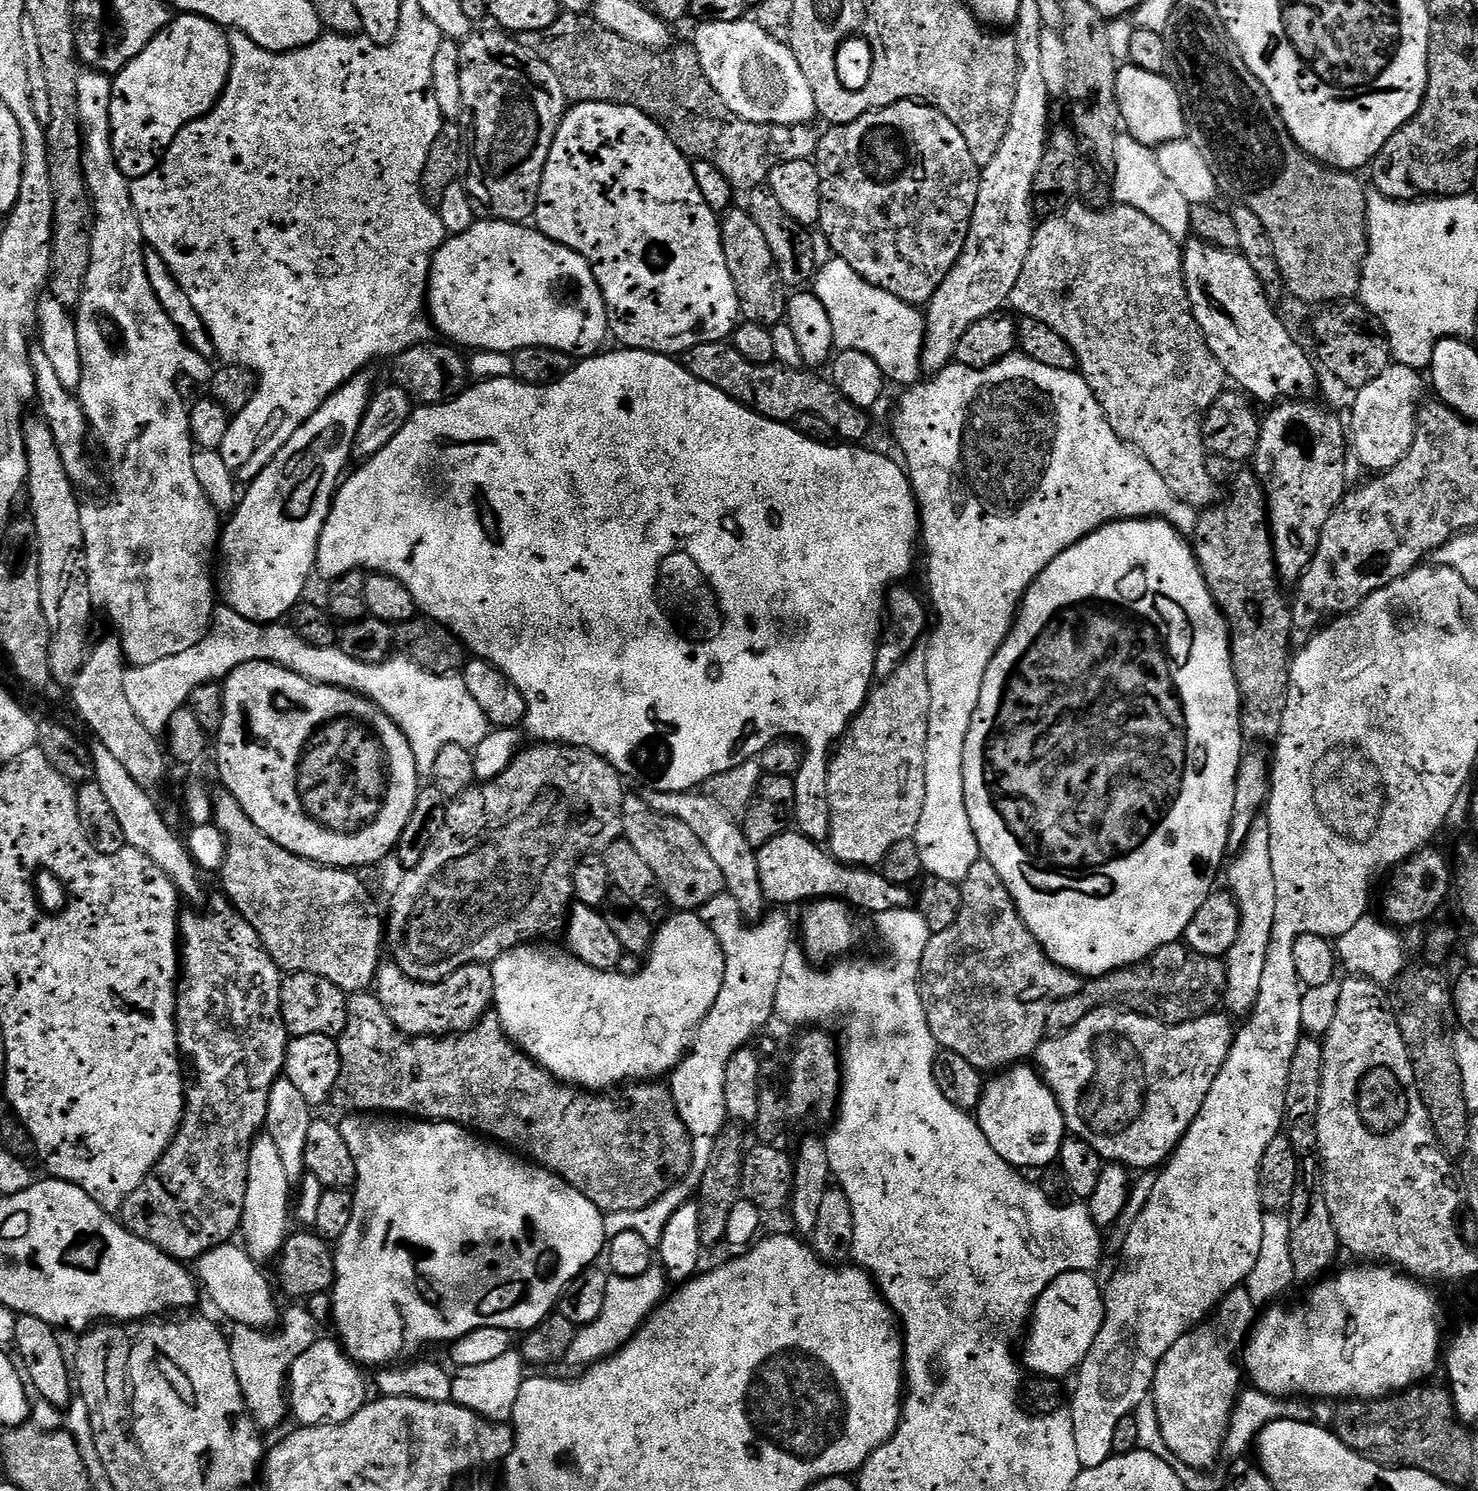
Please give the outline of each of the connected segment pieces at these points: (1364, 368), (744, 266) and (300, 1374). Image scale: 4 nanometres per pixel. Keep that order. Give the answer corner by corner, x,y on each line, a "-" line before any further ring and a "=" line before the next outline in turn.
1337,302
1319,309
1312,320
1312,332
1320,347
1319,363
1332,376
1337,376
1346,387
1359,390
1366,382
1374,382
1382,370
1393,363
1392,352
1388,349
1388,337
1376,317
1359,302
=
729,210
720,220
720,237
723,253
726,254
726,266
734,278
734,286
739,298
741,317
749,324
772,327
781,323
787,315
787,291
781,282
778,268
774,266
774,256
766,237
754,218
746,210
=
317,1338
314,1346
310,1346
310,1350
306,1350
306,1354
302,1354
294,1362
290,1373
290,1412
294,1417
295,1423
300,1426
309,1424
337,1424
338,1422
346,1422
346,1418
354,1418
354,1414
358,1414
358,1410
362,1410
366,1401
369,1399
370,1384
364,1381
361,1365
357,1364
347,1352
344,1351
339,1339
324,1340

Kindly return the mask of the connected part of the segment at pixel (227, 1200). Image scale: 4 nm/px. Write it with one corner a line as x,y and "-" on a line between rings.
217,894
212,901
210,900
207,901
208,912
202,913
201,916
196,912
188,912
185,916
183,913
178,920
178,940
182,945
182,975
179,977
176,990
176,1037
180,1043
181,1057
186,1061
187,1067
188,1064
192,1067
190,1087
187,1089
184,1102
184,1119
180,1121
180,1128
176,1131
172,1145
164,1151
162,1158
152,1167
151,1174
144,1179
142,1186
138,1186
138,1190
134,1190
130,1198
126,1198
126,1202
118,1213
120,1223
126,1230
130,1230
130,1234
158,1246
158,1250
162,1250
167,1256
172,1256
181,1262
199,1261
200,1257
217,1248
219,1244
229,1243
235,1237
232,1235
240,1232
242,1214
246,1206
250,1150
252,1143
267,1125
267,1103
270,1102
271,1088
282,1076
290,1043
290,1035
280,1013
280,991
285,979
281,968
270,958
258,930
254,930
254,926
250,926
250,922
246,922
246,918
242,918
223,895

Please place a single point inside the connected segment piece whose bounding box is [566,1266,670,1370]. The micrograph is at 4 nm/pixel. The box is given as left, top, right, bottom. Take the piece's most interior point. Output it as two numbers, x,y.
629,1299

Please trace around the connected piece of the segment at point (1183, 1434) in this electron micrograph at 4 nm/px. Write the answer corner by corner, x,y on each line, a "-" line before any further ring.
1205,1322
1186,1333
1162,1358
1152,1383
1150,1404
1156,1407
1156,1424
1164,1444
1192,1470
1208,1470
1225,1447
1232,1409
1242,1391
1238,1348
1224,1337
1220,1324

